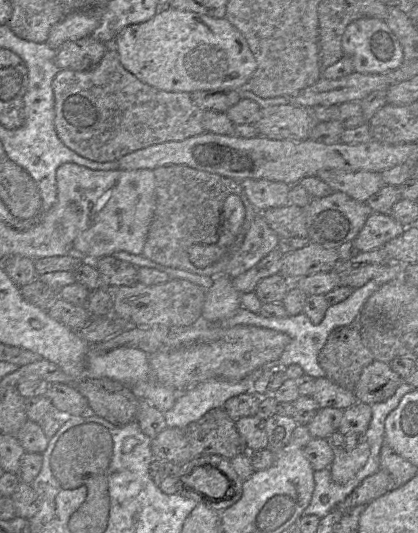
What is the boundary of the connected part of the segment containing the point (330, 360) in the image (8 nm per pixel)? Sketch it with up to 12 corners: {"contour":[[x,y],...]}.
{"contour":[[356,325],[334,329],[318,354],[325,377],[352,391],[374,357]]}

